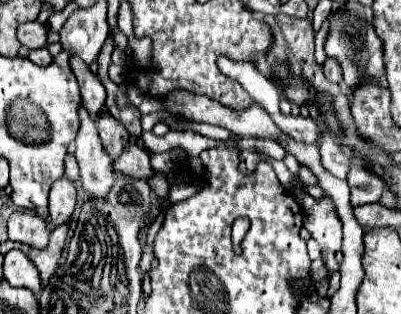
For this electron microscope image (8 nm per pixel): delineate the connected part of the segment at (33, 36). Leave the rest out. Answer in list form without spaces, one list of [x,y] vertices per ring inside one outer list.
[[[30,21],[18,27],[18,39],[28,49],[46,47],[46,35],[48,35],[48,27],[38,21]]]

